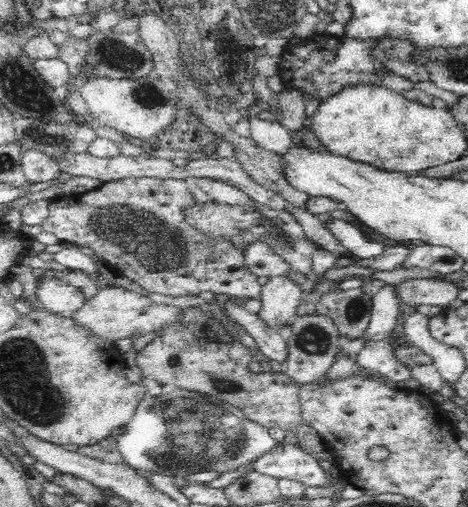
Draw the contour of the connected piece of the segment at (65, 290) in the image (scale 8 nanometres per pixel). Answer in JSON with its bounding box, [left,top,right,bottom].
[35,275,87,318]

